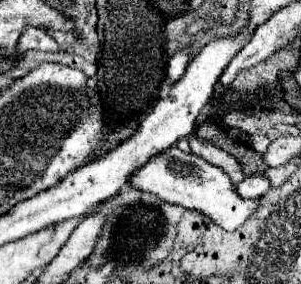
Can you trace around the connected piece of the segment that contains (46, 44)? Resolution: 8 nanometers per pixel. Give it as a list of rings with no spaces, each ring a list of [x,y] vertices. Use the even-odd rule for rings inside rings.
[[[25,27],[19,39],[19,53],[25,53],[29,49],[41,49],[41,51],[59,51],[59,45],[39,27]]]

